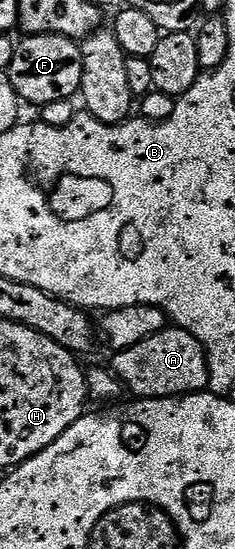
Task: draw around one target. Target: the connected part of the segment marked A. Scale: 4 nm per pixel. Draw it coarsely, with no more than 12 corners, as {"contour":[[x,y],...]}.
{"contour":[[168,327],[113,354],[138,399],[184,397],[210,384],[206,349]]}

